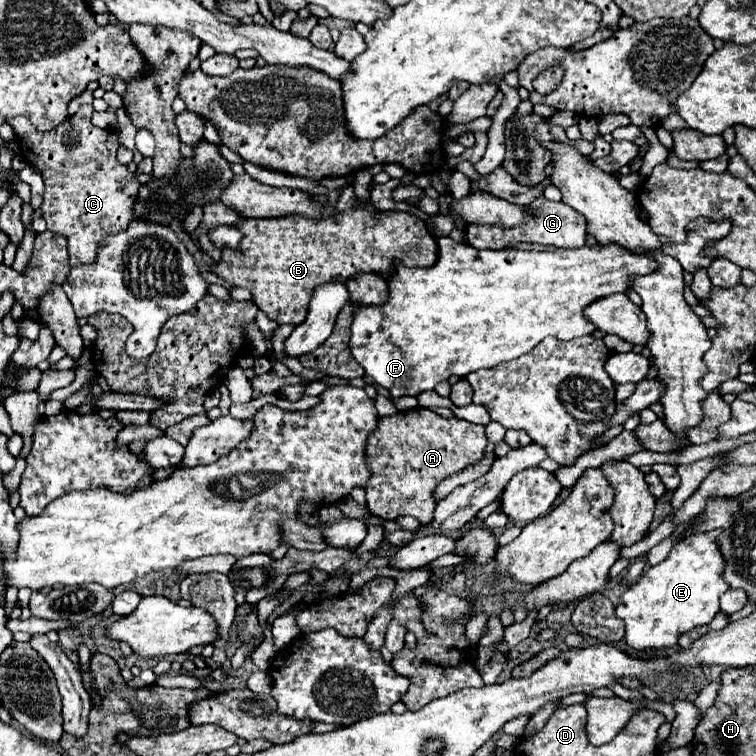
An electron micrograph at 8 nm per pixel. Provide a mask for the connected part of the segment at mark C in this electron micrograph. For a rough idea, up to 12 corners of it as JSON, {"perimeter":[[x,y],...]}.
{"perimeter":[[92,105],[48,133],[6,121],[44,177],[72,267],[128,227],[140,181]]}

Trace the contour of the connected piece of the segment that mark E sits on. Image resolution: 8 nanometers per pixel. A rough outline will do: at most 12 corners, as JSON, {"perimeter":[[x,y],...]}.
{"perimeter":[[718,531],[694,533],[620,595],[624,641],[666,649],[728,589]]}

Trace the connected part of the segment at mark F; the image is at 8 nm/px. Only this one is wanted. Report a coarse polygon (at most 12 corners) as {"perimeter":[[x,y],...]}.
{"perimeter":[[438,239],[354,305],[350,351],[390,395],[496,367],[660,267],[616,243]]}

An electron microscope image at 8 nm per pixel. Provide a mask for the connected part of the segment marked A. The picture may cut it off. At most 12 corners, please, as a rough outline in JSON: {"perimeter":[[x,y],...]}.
{"perimeter":[[428,409],[380,417],[368,511],[428,525],[436,485],[480,461],[482,425]]}

